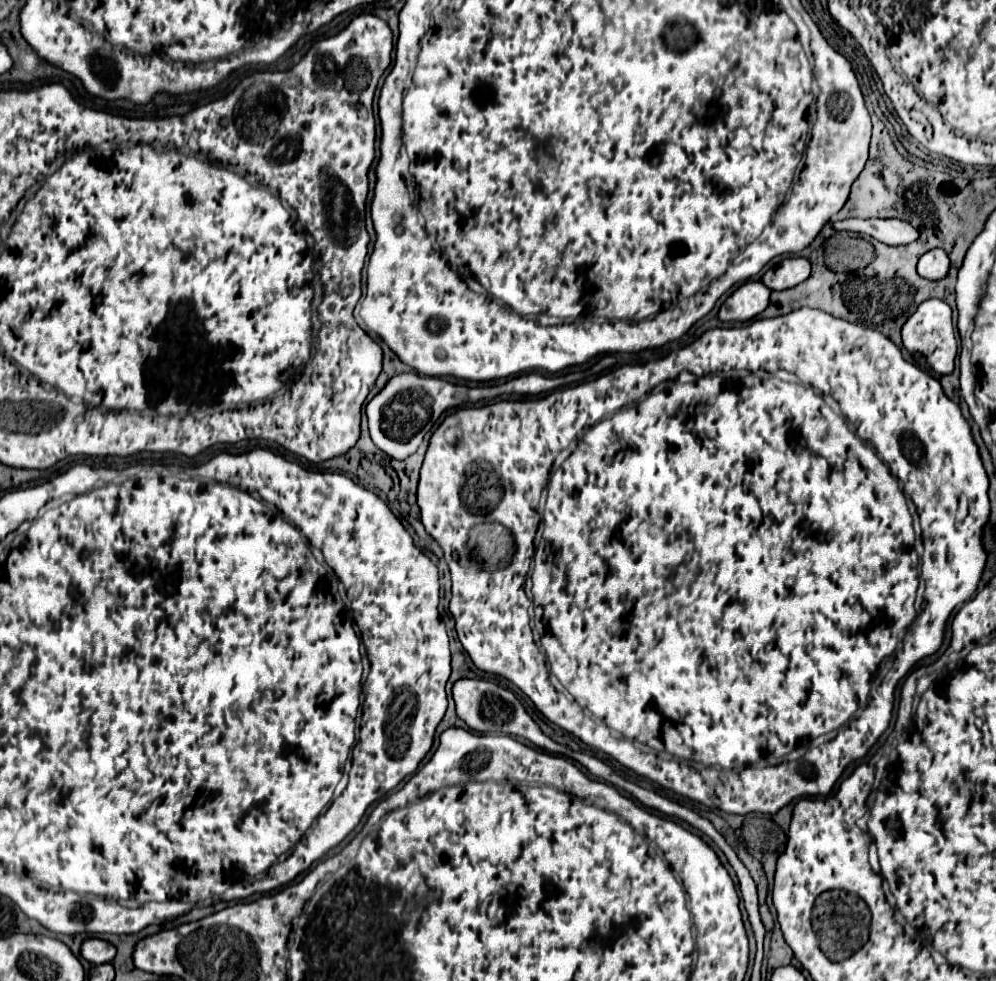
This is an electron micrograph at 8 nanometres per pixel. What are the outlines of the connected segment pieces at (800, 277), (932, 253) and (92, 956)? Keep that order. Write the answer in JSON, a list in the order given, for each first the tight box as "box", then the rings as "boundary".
[{"box":[761,258,811,290],"boundary":[[[787,258],[779,266],[769,268],[761,282],[771,290],[787,290],[809,278],[811,264],[805,258]]]},{"box":[917,250,951,280],"boundary":[[[929,250],[927,254],[921,256],[921,260],[917,264],[917,272],[919,272],[919,276],[923,276],[927,280],[941,280],[949,272],[949,264],[951,264],[951,260],[945,250]]]},{"box":[81,938,117,964],"boundary":[[[89,938],[81,946],[81,956],[85,960],[89,960],[91,964],[113,962],[115,954],[117,954],[117,948],[105,940],[99,940],[99,938]]]}]

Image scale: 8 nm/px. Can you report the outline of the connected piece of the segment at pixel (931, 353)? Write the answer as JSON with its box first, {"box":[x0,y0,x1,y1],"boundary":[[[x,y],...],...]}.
{"box":[901,298,957,374],"boundary":[[[937,298],[925,300],[917,308],[917,312],[905,322],[901,336],[903,336],[903,346],[923,370],[933,370],[937,374],[953,372],[955,356],[957,356],[957,340],[951,324],[951,308],[943,300],[937,300]]]}

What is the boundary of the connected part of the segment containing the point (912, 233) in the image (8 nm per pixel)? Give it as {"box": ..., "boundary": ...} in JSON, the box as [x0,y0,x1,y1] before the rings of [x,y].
{"box":[833,218,919,246],"boundary":[[[847,218],[833,224],[835,230],[849,230],[849,232],[865,232],[871,238],[889,244],[889,246],[903,246],[909,242],[915,242],[919,238],[919,232],[903,220],[895,218],[871,218],[871,220],[859,220],[859,218]]]}

